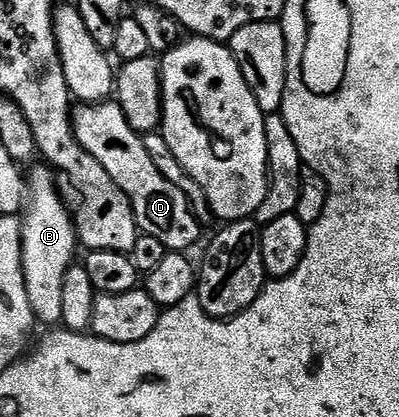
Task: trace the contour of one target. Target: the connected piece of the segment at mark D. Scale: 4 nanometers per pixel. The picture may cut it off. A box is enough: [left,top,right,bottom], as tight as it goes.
[72,102,204,253]

